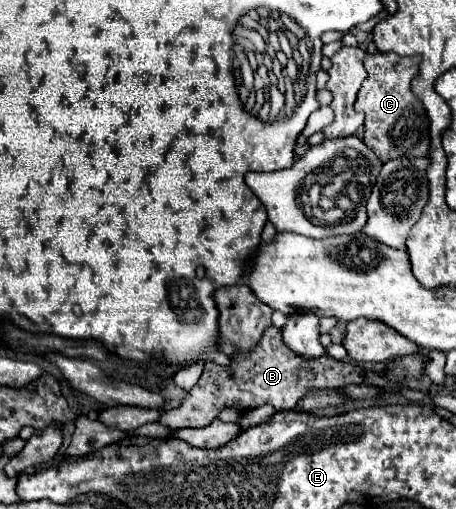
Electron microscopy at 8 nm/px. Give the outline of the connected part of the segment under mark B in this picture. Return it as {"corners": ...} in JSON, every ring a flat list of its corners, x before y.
{"corners":[[271,324,269,328,265,328,261,340,257,342,257,346,253,350,239,352,239,354,231,356,231,368,207,362,203,368,203,376,193,386,193,390,187,392,187,398,181,402,181,406,165,410,157,422,161,426,173,428,173,430,177,430,177,428,201,428,201,426,207,426,209,422,213,422,217,418,217,412,223,406,231,406,231,404,239,406,241,410,251,410,251,408,257,408,261,404,271,404,275,410,289,410,289,408,295,408,297,400,303,398,311,388,339,388,343,384,361,384,365,380,365,376,367,376,367,370,353,364,353,362,339,362,327,354,313,358,313,360,295,354,281,340,281,330]]}

